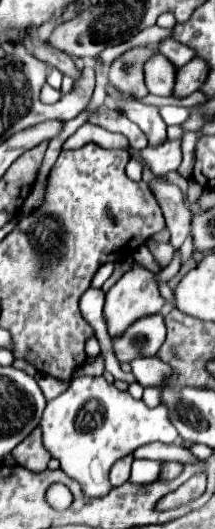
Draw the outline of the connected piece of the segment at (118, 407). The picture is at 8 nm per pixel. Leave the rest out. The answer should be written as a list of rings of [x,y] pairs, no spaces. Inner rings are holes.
[[[89,375],[73,377],[65,393],[47,401],[39,425],[43,447],[61,463],[61,469],[81,485],[87,497],[103,497],[111,491],[109,469],[117,459],[145,443],[175,443],[179,437],[175,425],[171,425],[167,405],[151,409],[127,391],[109,385],[103,377]]]

